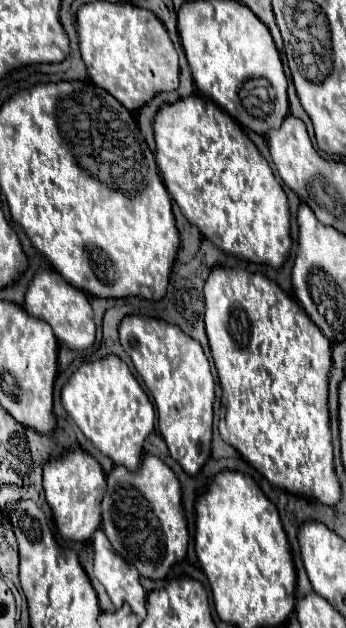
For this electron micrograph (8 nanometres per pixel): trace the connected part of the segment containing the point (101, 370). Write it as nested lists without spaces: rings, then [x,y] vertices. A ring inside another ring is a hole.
[[[107,356],[99,362],[79,366],[63,386],[61,400],[67,414],[97,450],[109,456],[115,464],[123,464],[131,472],[137,470],[141,446],[155,430],[155,408],[121,358]]]

